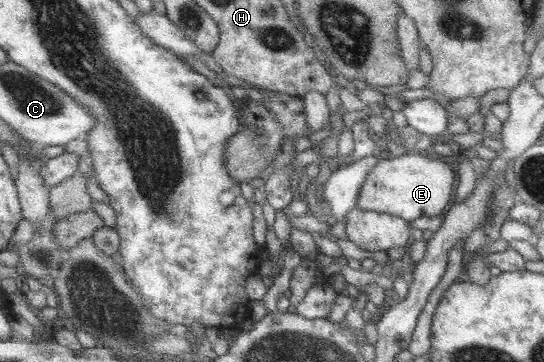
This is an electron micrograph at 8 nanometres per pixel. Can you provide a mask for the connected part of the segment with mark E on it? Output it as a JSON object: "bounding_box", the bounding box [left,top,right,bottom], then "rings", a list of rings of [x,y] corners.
{"bounding_box":[355,151,455,223],"rings":[[[409,151],[401,157],[379,160],[364,177],[355,207],[401,216],[409,223],[417,217],[442,216],[452,195],[455,170],[453,160],[434,154],[422,157],[416,151]]]}

